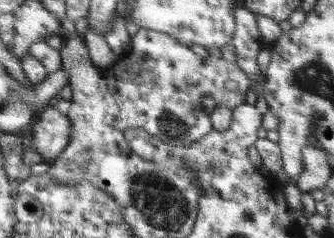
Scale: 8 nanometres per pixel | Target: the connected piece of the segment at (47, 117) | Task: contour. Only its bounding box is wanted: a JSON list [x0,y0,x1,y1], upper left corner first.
[25,106,71,164]

